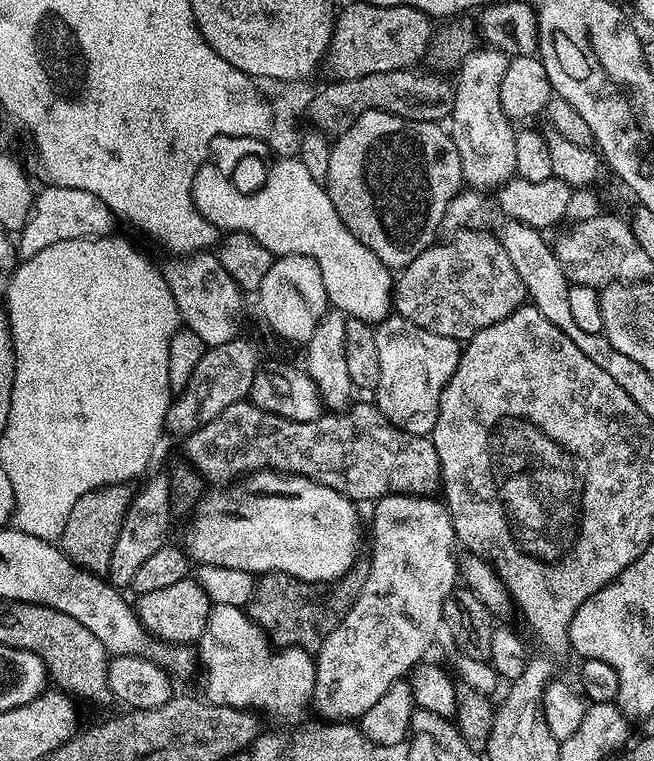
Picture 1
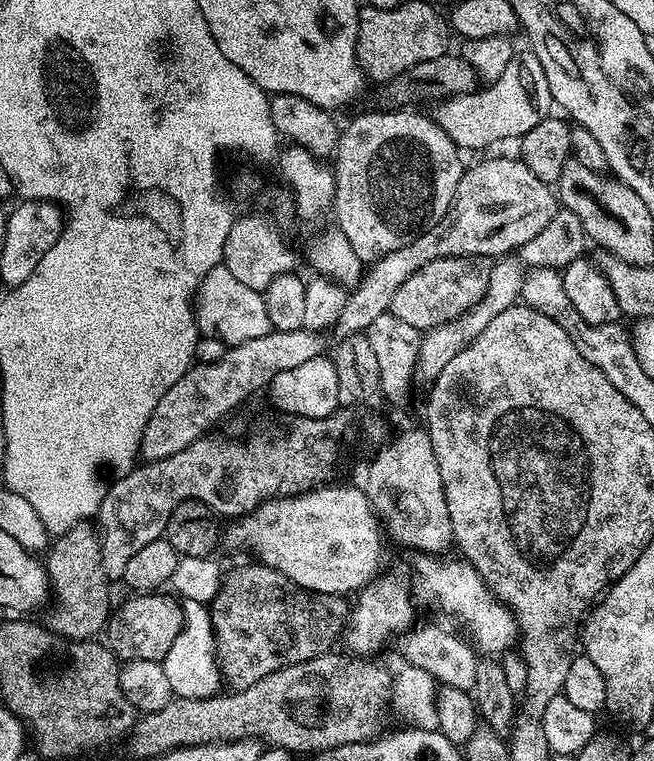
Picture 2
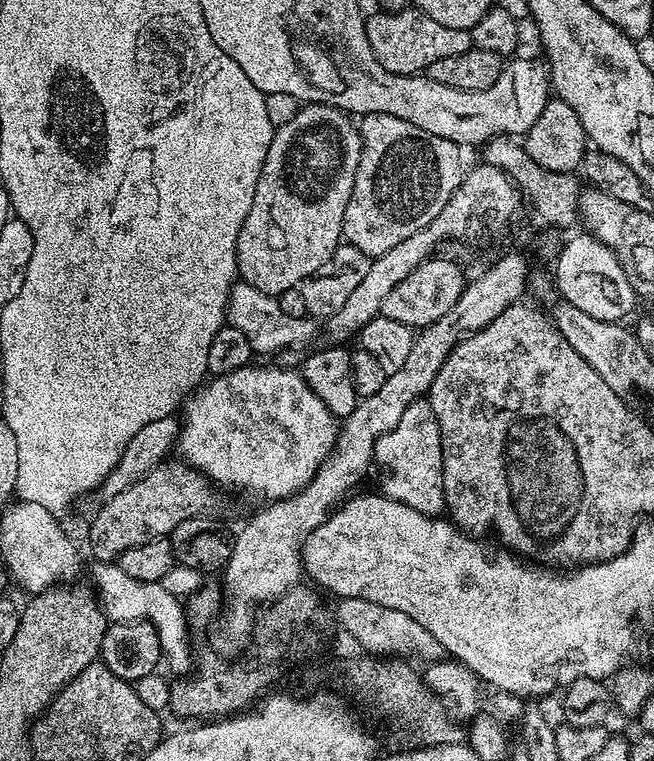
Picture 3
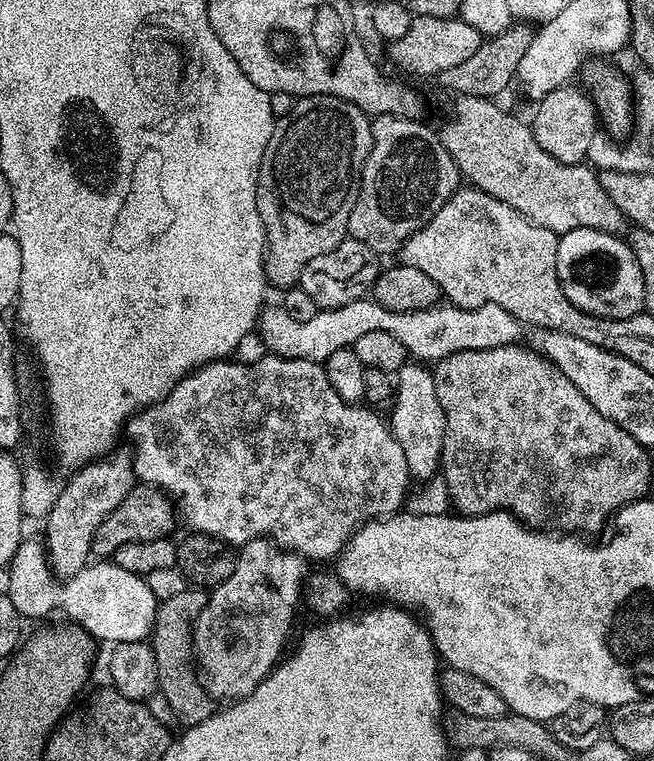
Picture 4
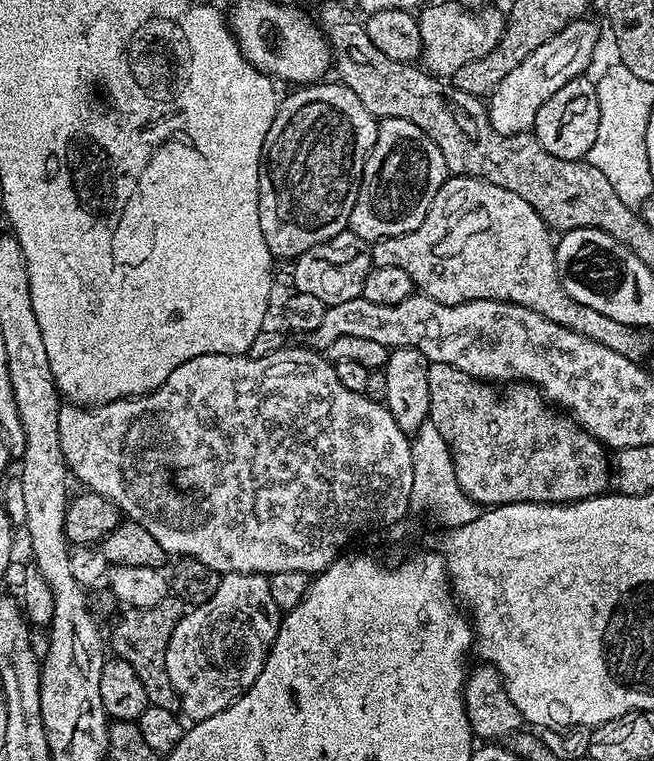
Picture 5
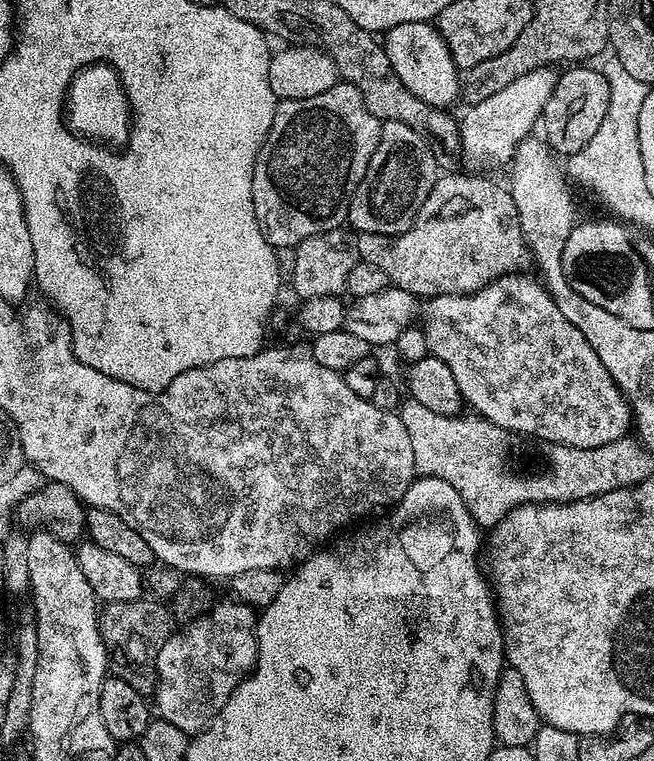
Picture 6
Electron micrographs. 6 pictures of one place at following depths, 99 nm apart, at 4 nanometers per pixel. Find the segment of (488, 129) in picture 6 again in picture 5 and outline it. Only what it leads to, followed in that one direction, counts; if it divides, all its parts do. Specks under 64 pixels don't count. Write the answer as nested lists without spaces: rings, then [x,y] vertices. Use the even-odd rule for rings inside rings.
[[[577,18],[567,21],[554,35],[540,43],[534,50],[525,53],[517,65],[511,65],[506,75],[494,87],[488,98],[488,119],[504,136],[521,135],[529,131],[536,121],[542,102],[578,77],[590,64],[598,42],[597,26]]]

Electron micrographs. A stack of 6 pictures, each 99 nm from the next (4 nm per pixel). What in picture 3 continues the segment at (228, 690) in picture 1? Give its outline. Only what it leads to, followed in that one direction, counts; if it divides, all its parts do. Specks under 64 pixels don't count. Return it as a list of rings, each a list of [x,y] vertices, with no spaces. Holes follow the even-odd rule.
[[[100,562],[95,565],[92,576],[96,579],[94,592],[98,597],[105,616],[112,622],[131,622],[146,620],[156,628],[160,636],[160,651],[166,664],[176,674],[188,674],[193,671],[192,645],[188,638],[188,620],[184,617],[184,604],[181,597],[169,594],[166,586],[159,582],[138,582],[130,574],[122,574],[119,563]]]

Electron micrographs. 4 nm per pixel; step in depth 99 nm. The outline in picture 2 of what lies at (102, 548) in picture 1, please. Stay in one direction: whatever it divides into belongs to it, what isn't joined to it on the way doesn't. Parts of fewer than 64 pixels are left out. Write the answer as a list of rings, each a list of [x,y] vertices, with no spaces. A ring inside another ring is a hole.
[[[88,522],[75,524],[70,531],[53,539],[46,552],[50,592],[60,603],[46,619],[46,627],[69,642],[99,637],[105,631],[113,607],[108,593],[110,581],[102,564],[100,534],[90,525]]]

